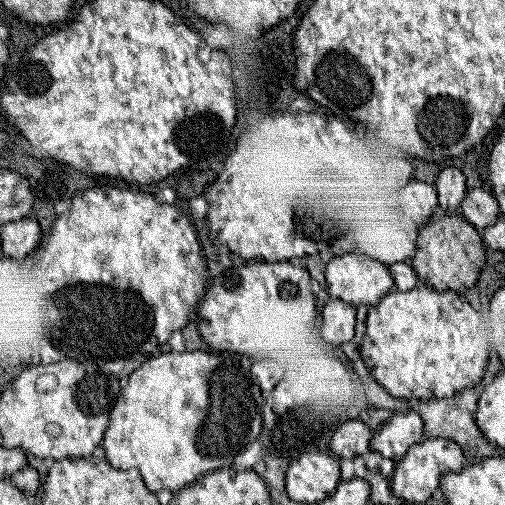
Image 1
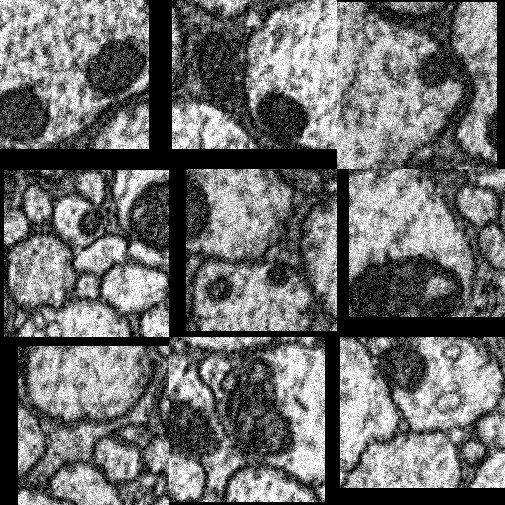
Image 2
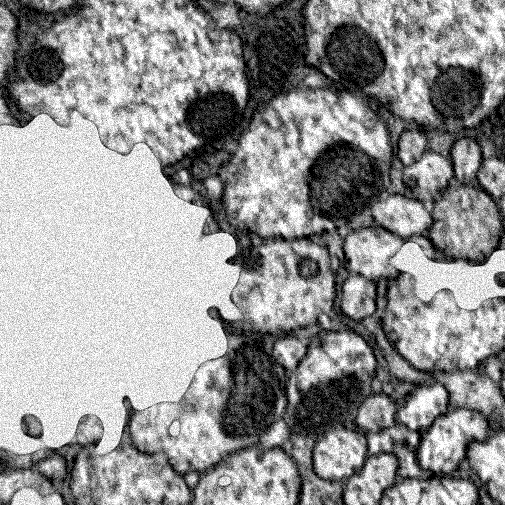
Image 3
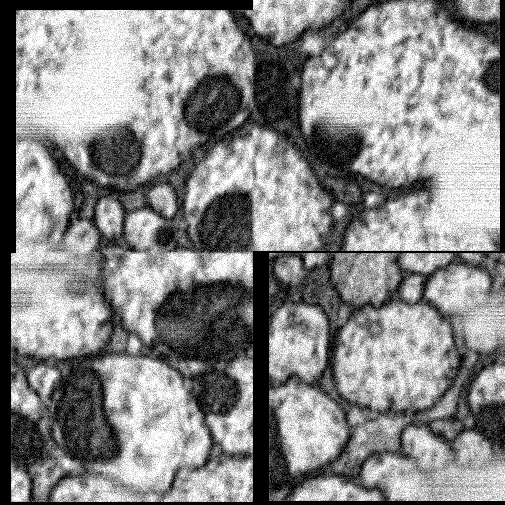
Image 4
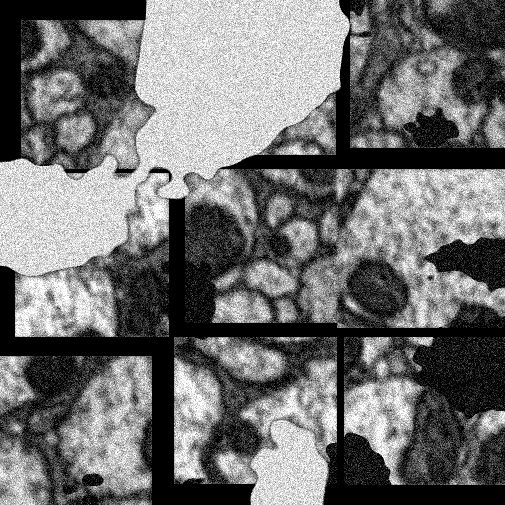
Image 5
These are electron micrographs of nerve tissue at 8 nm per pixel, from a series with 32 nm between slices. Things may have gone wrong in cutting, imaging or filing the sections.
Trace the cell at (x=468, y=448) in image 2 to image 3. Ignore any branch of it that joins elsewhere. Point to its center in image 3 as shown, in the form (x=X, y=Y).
(x=54, y=467)

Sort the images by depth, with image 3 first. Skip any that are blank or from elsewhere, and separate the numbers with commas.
3, 1, 4, 5, 2

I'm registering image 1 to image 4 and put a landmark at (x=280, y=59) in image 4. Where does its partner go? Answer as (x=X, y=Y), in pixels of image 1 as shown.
(x=252, y=51)

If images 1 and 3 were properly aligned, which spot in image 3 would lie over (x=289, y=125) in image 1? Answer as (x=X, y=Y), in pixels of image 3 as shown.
(x=302, y=102)

